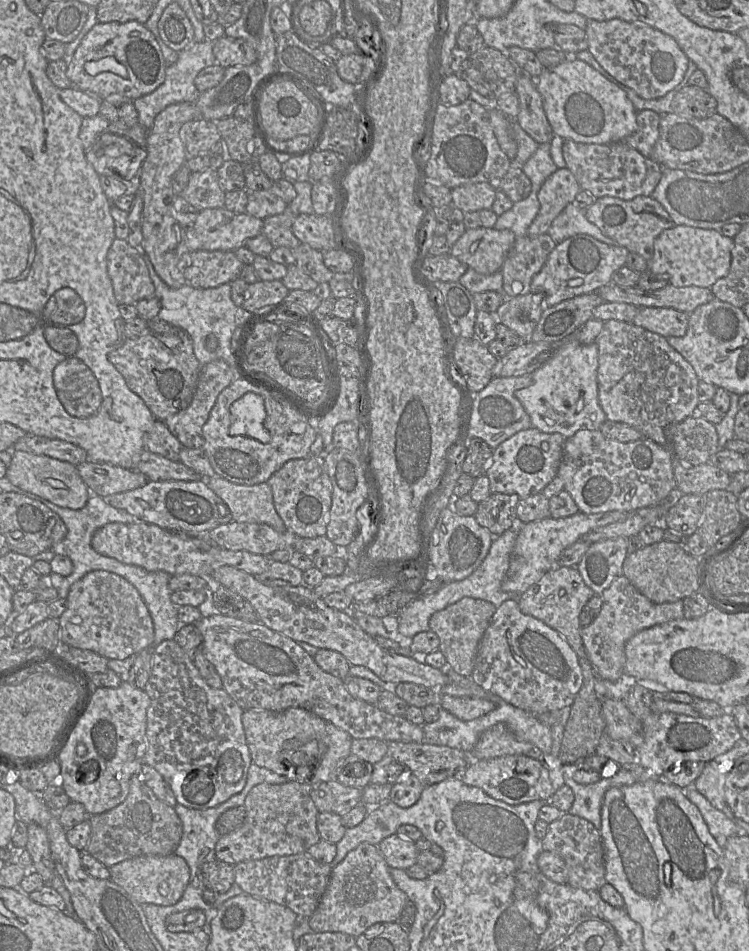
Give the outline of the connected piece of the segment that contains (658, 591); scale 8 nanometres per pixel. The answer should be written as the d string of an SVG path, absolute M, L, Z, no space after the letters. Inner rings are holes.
M660 541L645 545L623 562L623 575L645 597L654 603L667 603L683 600L702 589L702 559L688 553L678 543Z

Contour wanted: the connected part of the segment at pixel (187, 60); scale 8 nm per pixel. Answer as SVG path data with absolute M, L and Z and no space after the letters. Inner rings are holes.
M213 41L194 42L187 49L180 51L177 61L167 67L164 82L153 92L134 100L138 111L138 123L149 130L157 115L169 105L195 102L200 93L195 86L195 78L202 69L213 65L218 65L213 53Z

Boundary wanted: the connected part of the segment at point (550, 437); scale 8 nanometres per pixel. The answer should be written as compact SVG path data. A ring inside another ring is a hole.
M530 427L500 443L484 472L489 479L490 492L517 494L520 499L541 492L557 475L565 439L560 433L544 433Z

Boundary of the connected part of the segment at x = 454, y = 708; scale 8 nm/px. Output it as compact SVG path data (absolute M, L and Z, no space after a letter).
M449 694L440 695L439 705L462 721L474 720L496 707L492 701L485 698L460 697Z

